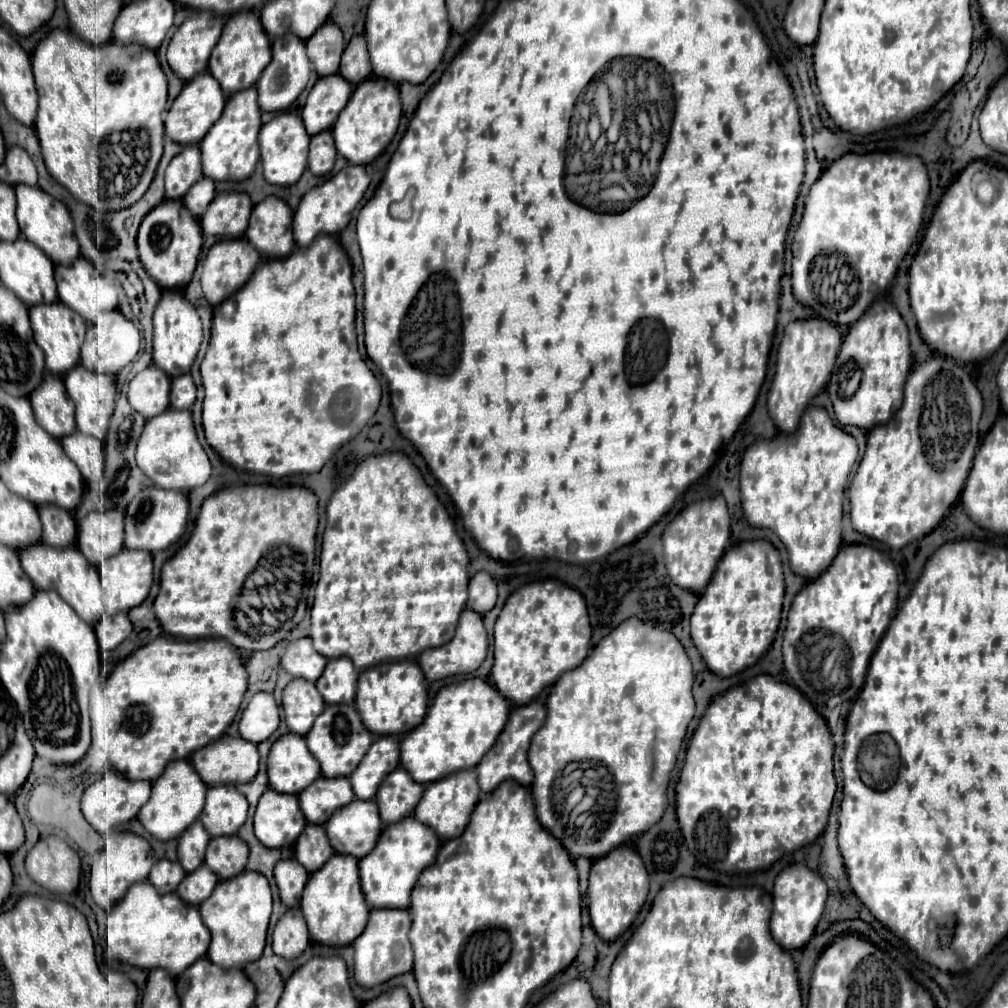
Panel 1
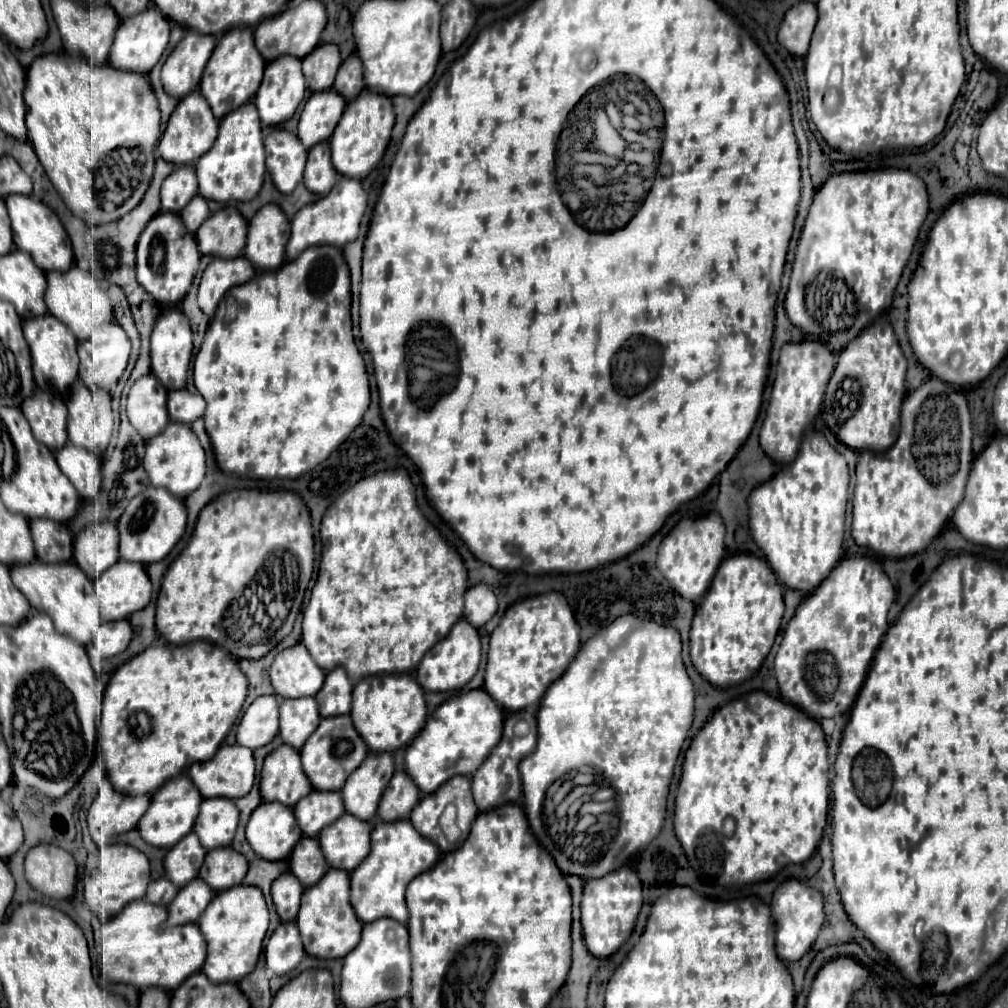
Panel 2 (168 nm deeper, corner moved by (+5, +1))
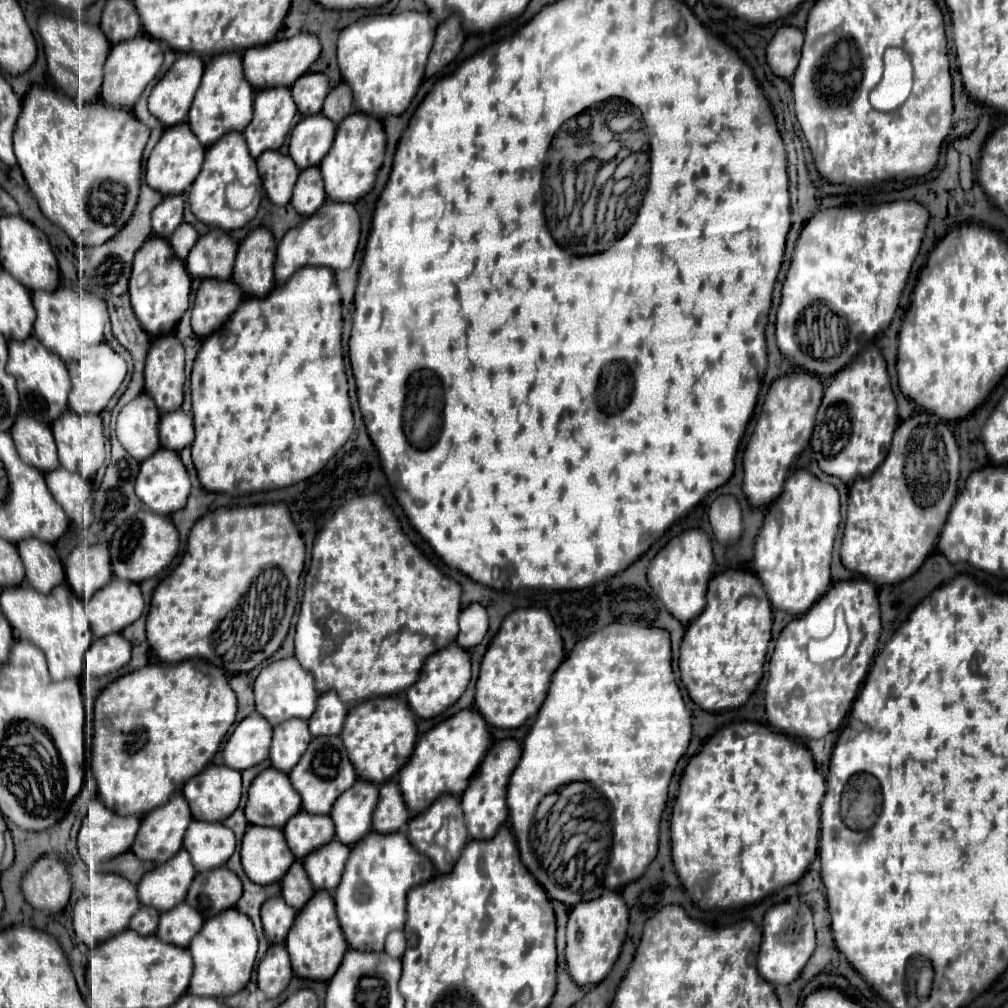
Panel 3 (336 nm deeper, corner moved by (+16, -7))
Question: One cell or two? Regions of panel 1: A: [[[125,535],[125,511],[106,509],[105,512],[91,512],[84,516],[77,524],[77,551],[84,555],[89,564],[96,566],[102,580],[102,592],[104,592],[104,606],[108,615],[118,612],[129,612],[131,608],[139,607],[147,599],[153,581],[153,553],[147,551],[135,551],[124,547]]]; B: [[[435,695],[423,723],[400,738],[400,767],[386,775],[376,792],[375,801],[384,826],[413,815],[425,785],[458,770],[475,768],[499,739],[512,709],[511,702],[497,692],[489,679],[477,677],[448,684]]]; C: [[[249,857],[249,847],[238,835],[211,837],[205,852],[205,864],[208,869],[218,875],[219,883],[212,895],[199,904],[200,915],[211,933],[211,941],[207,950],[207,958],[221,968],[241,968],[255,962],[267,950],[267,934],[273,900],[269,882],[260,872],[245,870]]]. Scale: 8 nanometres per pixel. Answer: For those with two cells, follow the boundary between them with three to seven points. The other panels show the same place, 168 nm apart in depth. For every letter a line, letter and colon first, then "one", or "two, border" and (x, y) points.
A: two, border (123, 546), (109, 558), (95, 565)
B: two, border (400, 767), (417, 782), (424, 785)
C: two, border (244, 868), (230, 878), (219, 879)

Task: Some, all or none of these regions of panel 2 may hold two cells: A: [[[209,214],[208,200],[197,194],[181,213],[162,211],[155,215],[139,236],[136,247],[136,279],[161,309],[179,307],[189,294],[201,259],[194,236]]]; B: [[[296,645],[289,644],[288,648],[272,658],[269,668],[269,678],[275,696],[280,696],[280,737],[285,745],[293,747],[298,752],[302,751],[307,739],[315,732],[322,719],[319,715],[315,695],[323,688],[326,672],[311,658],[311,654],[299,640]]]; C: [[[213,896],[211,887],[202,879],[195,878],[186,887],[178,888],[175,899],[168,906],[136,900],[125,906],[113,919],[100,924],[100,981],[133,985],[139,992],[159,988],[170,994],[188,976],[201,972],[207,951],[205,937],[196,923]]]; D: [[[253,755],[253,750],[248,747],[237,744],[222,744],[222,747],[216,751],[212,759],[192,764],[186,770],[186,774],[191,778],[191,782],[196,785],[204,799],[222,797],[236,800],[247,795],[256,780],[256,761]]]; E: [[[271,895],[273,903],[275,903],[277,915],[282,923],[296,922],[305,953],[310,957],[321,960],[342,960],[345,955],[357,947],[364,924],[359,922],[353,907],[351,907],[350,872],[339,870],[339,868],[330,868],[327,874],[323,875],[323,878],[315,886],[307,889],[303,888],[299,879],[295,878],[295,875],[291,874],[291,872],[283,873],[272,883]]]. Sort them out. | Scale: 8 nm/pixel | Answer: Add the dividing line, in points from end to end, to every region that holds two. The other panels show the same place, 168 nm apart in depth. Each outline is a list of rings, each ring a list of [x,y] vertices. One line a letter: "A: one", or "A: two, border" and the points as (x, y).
A: two, border (178, 213), (182, 224), (194, 235)
B: two, border (313, 698), (311, 696), (303, 696), (282, 700)
C: two, border (166, 906), (167, 919), (172, 925), (195, 924)
D: one
E: two, border (304, 889), (299, 899), (298, 912), (295, 916), (296, 921)

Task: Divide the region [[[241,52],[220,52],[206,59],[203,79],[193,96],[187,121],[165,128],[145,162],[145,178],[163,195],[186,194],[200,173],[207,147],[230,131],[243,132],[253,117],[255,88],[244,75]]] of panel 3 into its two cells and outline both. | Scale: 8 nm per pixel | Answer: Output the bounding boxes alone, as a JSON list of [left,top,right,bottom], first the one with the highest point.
[[187,52,255,147],[145,121,207,195]]

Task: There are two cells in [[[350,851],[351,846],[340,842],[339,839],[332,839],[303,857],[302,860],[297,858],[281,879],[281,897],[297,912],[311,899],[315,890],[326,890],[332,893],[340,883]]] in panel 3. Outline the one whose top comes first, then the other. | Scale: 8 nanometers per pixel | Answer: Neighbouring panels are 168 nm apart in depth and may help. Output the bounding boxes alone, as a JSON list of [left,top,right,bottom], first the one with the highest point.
[[302,839,351,893],[281,858,315,912]]

